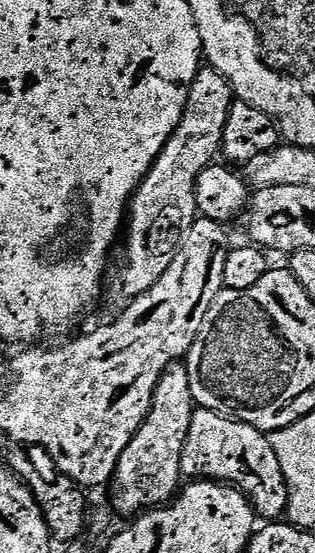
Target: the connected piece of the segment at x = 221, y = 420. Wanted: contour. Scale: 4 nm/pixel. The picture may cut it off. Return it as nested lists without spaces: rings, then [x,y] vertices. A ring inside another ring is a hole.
[[[195,410],[192,429],[182,454],[182,474],[190,481],[215,481],[234,487],[244,493],[263,520],[278,521],[289,512],[290,490],[284,477],[284,465],[280,465],[280,457],[276,457],[273,438],[265,430],[256,429],[237,417],[223,415],[220,411]]]

